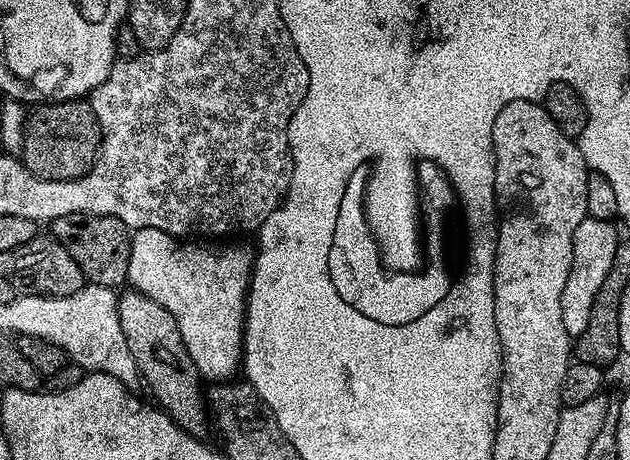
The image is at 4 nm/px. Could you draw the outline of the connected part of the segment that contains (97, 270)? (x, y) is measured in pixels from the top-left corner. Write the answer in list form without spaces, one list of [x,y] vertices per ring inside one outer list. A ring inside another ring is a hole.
[[[103,214],[60,216],[49,223],[48,230],[57,242],[68,248],[68,256],[72,256],[76,264],[80,264],[82,277],[87,283],[111,288],[127,285],[132,230],[119,218]]]

